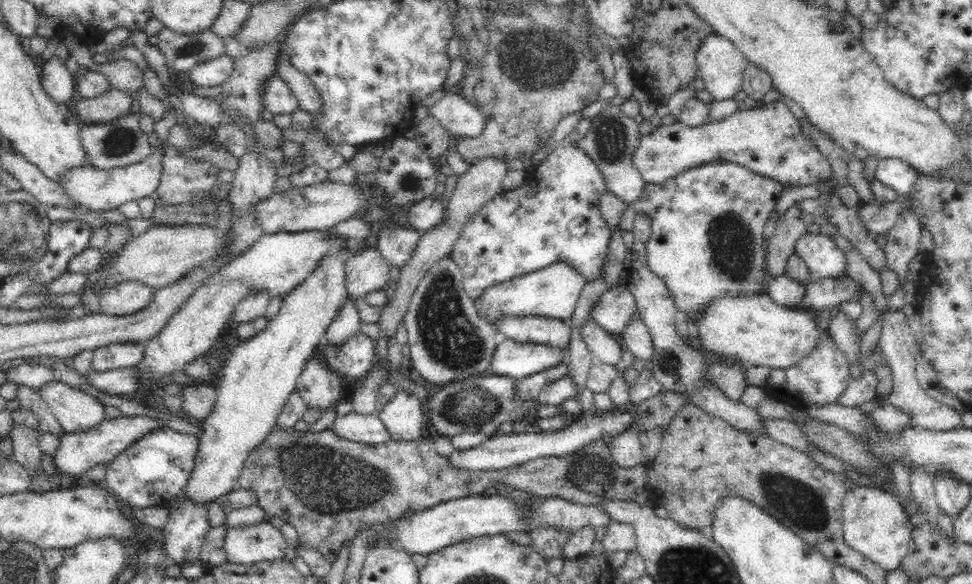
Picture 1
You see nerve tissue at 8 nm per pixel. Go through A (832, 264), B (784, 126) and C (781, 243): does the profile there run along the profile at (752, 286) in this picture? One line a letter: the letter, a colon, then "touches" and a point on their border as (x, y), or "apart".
A: apart
B: touches (755, 172)
C: touches (766, 262)

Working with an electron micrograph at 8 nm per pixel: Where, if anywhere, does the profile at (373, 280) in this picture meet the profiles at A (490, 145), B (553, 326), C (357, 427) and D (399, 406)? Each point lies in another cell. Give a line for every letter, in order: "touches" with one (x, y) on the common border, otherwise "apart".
A: apart
B: apart
C: apart
D: apart

